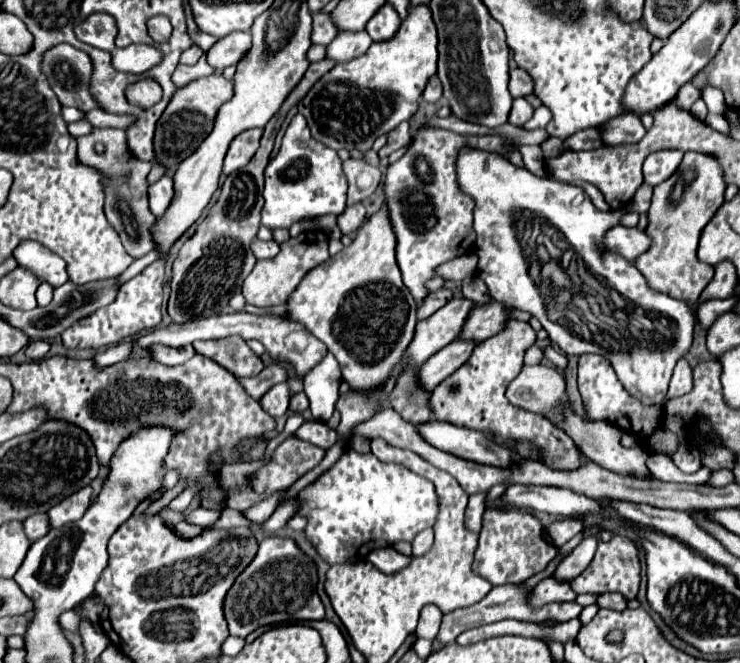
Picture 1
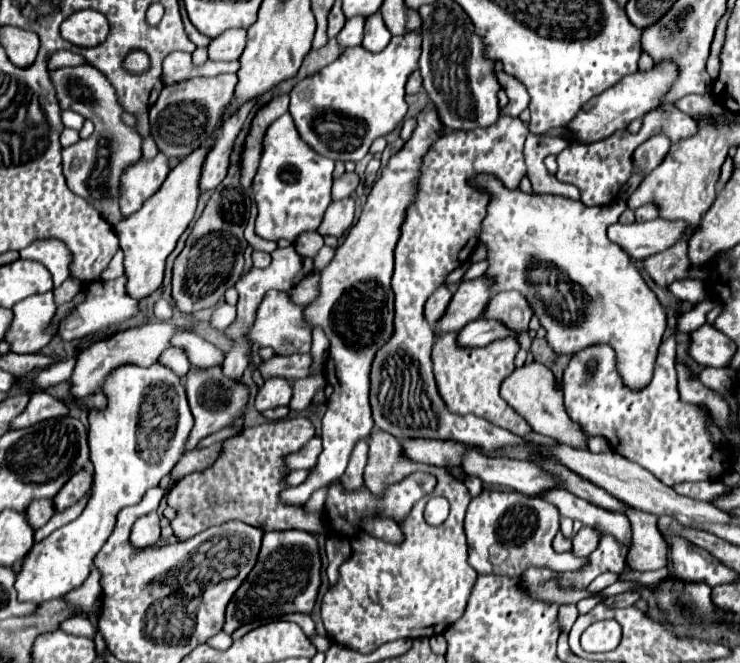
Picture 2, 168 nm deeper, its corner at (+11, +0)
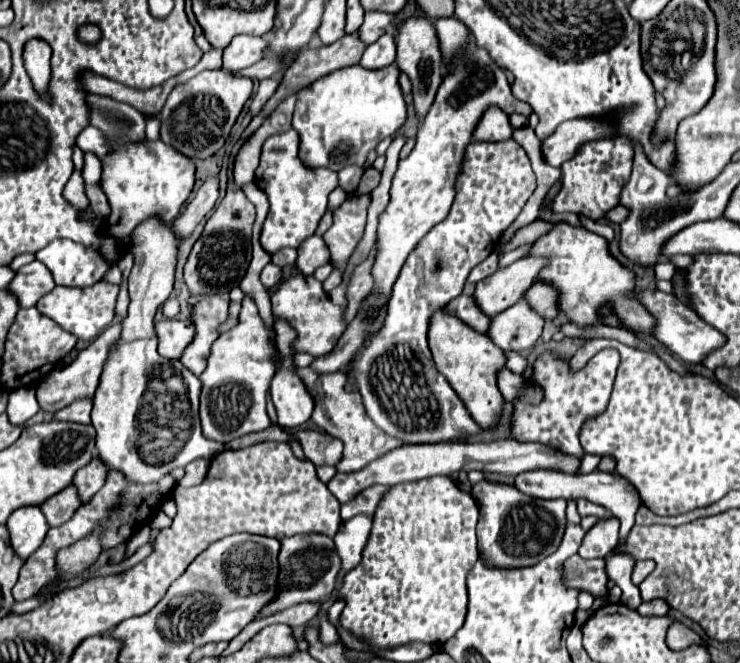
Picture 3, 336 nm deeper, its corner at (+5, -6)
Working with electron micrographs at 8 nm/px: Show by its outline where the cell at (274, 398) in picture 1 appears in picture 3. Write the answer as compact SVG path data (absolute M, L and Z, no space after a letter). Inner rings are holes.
M274 317L274 331L278 333L276 345L278 345L278 353L280 353L282 363L280 363L280 371L272 379L270 397L272 397L274 407L278 411L278 425L282 429L294 429L294 427L304 425L310 419L310 415L314 411L314 399L312 399L312 395L308 393L306 385L302 383L302 379L296 373L296 365L294 365L294 355L296 355L296 351L294 351L294 339L296 339L294 327L290 327L290 323L286 323L284 319L276 319Z

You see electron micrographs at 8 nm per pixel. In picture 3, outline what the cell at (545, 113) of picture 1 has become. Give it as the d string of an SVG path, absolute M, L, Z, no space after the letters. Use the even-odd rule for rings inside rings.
M514 139L500 143L472 141L468 145L452 211L408 255L392 287L384 327L346 369L348 379L356 383L362 395L366 413L384 433L404 443L438 443L480 431L480 425L474 423L430 359L428 321L438 307L462 293L470 271L494 251L494 245L518 217L534 189L536 179L530 159ZM438 263L440 271L436 271Z

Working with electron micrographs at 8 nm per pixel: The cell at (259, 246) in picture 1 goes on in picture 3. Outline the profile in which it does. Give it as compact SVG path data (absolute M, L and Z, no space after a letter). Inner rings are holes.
M268 263L264 269L262 269L262 283L268 287L268 289L274 289L278 283L280 283L280 279L282 279L282 269L278 267L278 265L274 265L274 263Z

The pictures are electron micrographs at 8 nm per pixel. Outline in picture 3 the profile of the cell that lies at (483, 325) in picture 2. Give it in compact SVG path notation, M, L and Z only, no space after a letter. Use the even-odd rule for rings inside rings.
M520 299L510 309L492 317L488 337L504 351L530 349L542 335L544 323L546 319L530 309L530 303L526 303L526 299Z

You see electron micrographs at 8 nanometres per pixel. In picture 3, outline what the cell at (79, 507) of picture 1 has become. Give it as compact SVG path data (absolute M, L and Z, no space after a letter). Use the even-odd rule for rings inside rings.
M98 455L74 475L72 483L78 487L82 503L86 503L98 489L102 489L106 475L108 475L108 467L102 463L102 459L98 459Z

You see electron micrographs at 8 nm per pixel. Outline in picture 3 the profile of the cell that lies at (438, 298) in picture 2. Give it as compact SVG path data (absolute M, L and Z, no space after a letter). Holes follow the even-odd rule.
M458 295L456 299L452 299L448 305L448 311L452 311L454 315L458 315L458 319L462 319L466 325L470 325L472 329L480 331L480 333L486 333L488 327L490 327L490 319L488 315L484 315L480 311L480 307L476 305L474 297L468 297L468 295Z

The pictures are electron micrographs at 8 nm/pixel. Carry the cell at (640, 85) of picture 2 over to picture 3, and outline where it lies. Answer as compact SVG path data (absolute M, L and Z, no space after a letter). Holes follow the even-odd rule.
M572 119L558 125L554 135L542 141L542 159L552 167L560 167L568 161L576 149L586 141L606 139L614 135L614 127L608 119Z

